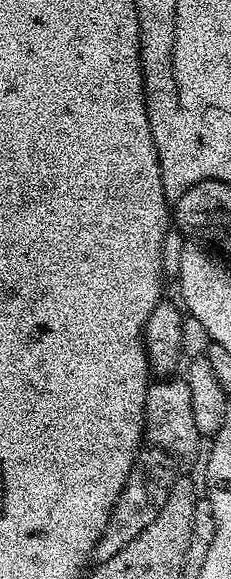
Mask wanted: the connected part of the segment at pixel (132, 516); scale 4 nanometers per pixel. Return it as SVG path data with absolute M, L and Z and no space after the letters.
M184 377L157 378L149 382L144 410L144 441L132 466L130 477L110 513L110 521L96 546L96 563L110 561L114 553L119 553L125 545L130 545L158 512L166 505L170 489L182 472L191 472L196 455L202 450L202 436L194 425L193 406L191 405L190 386Z

